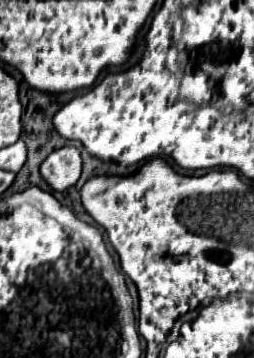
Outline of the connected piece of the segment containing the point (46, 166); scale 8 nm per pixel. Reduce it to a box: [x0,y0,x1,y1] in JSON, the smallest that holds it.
[41,147,81,191]

